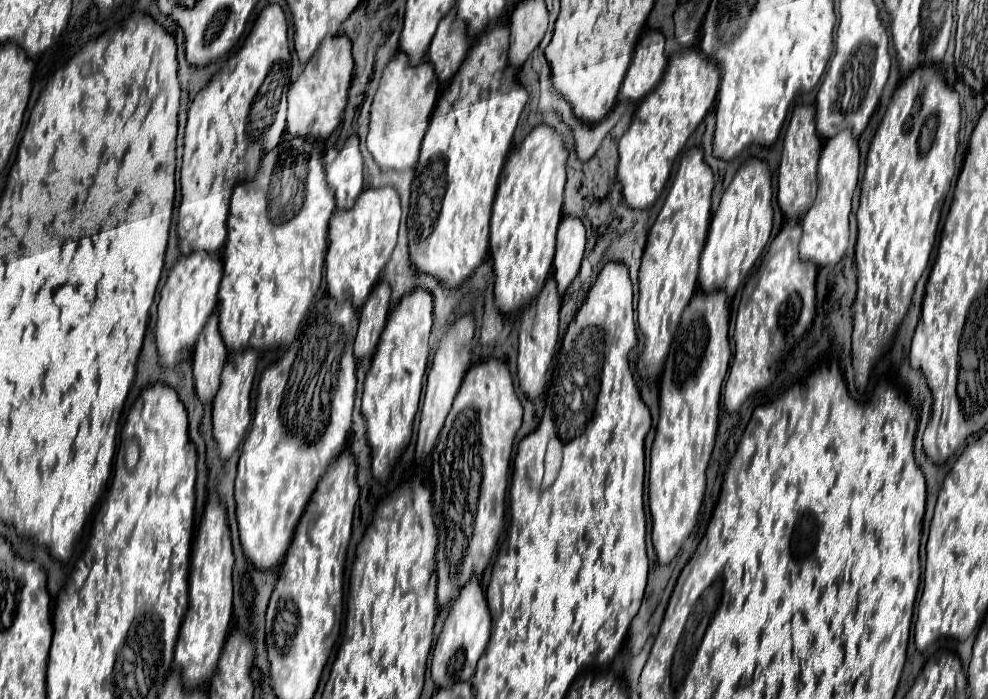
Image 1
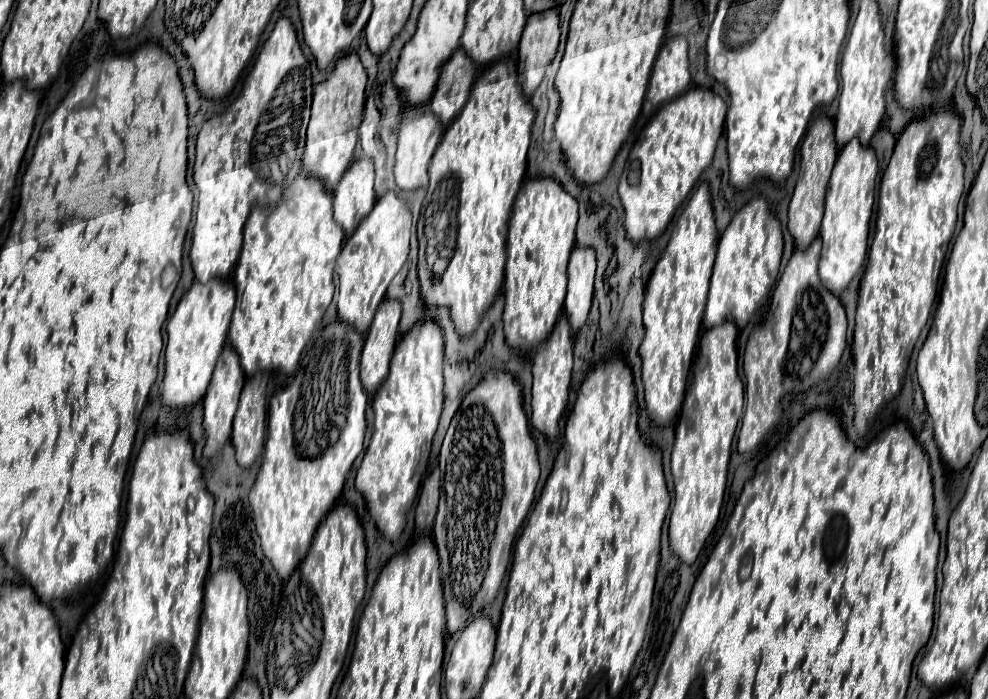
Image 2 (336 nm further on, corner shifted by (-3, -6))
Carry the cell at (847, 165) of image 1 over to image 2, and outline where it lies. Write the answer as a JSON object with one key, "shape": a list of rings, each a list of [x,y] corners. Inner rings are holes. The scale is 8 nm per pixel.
{"shape":[[[852,139],[838,155],[830,175],[826,191],[826,209],[820,225],[822,253],[820,253],[820,281],[826,289],[840,295],[842,289],[854,279],[858,269],[864,265],[868,251],[868,229],[874,207],[874,183],[878,175],[878,161],[872,147],[862,147],[860,141]]]}

